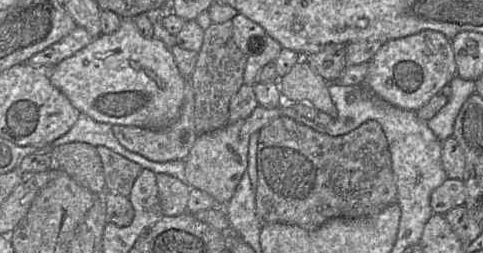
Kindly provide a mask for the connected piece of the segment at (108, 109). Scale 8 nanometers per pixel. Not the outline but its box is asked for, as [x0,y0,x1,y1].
[50,18,188,130]

